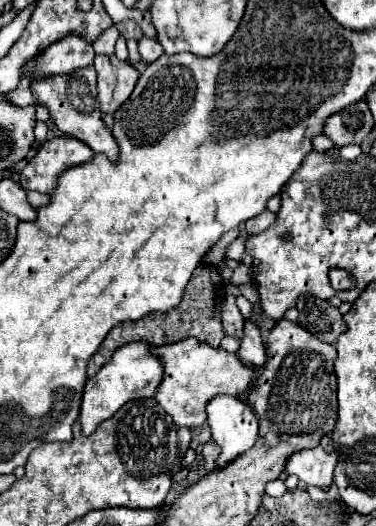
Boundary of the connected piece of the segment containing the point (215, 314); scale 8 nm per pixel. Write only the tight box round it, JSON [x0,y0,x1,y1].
[87,263,225,377]

